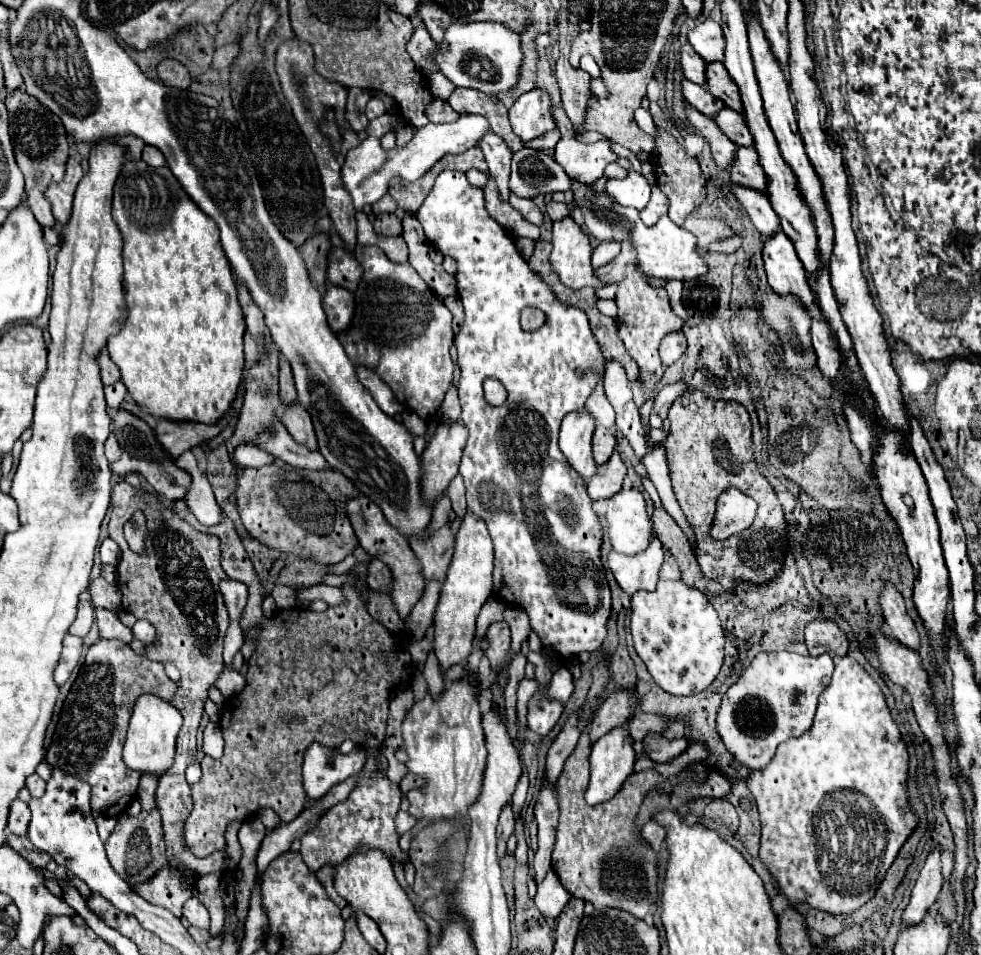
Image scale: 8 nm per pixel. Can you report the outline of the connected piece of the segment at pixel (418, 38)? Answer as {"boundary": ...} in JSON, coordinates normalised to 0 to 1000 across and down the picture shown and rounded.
{"boundary":[[[426,28],[416,45],[416,55],[434,79],[446,74],[446,68],[442,66],[442,53],[444,53],[444,45],[440,43],[440,39],[432,28]]]}

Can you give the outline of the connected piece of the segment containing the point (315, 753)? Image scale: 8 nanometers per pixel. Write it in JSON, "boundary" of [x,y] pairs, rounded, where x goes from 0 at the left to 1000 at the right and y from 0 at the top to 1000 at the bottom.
{"boundary":[[[320,778],[316,782],[316,786],[312,786],[312,791],[310,791],[310,828],[312,828],[312,835],[314,837],[330,835],[336,824],[340,824],[343,820],[351,818],[353,814],[365,809],[371,799],[373,799],[373,786],[369,782],[363,782],[357,791],[347,791],[347,788],[343,788],[343,784],[334,784],[334,782]]]}

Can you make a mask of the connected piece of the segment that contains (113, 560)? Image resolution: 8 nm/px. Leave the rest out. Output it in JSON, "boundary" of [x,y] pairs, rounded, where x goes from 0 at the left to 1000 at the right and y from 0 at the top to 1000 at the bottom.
{"boundary":[[[108,562],[102,571],[102,585],[104,590],[110,590],[110,592],[120,592],[120,585],[122,585],[122,573],[112,564]]]}

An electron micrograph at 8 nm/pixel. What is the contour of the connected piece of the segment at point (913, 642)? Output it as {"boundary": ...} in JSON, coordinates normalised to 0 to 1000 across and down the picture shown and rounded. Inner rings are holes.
{"boundary":[[[903,610],[903,615],[899,617],[897,634],[899,634],[899,642],[901,642],[901,650],[905,654],[907,667],[911,667],[911,671],[919,671],[919,675],[924,675],[926,680],[936,682],[938,680],[938,665],[934,661],[932,650],[924,642],[919,623],[913,619],[911,613]]]}

